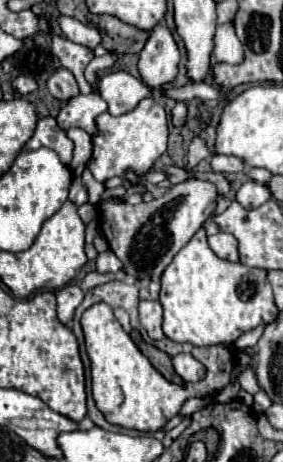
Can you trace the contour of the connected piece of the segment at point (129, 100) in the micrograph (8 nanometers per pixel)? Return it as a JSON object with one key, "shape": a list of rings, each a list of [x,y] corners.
{"shape":[[[124,71],[104,75],[100,79],[98,93],[108,103],[110,115],[124,115],[132,111],[144,97],[152,95],[152,91],[142,81]]]}

